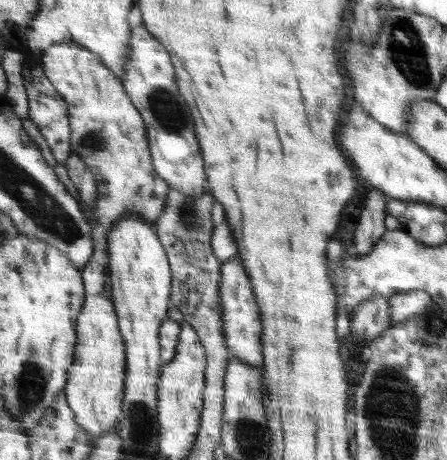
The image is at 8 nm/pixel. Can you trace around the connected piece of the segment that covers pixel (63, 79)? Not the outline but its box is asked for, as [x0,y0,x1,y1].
[41,40,170,234]

